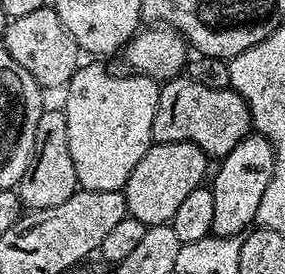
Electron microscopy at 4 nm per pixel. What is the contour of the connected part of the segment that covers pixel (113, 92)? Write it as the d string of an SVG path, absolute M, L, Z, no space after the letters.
M81 64L73 77L68 80L63 94L62 108L66 115L66 135L70 138L70 159L74 159L76 184L79 188L90 191L121 191L130 179L138 159L146 155L152 144L154 115L158 111L161 82L144 73L124 71L119 77L100 65Z

